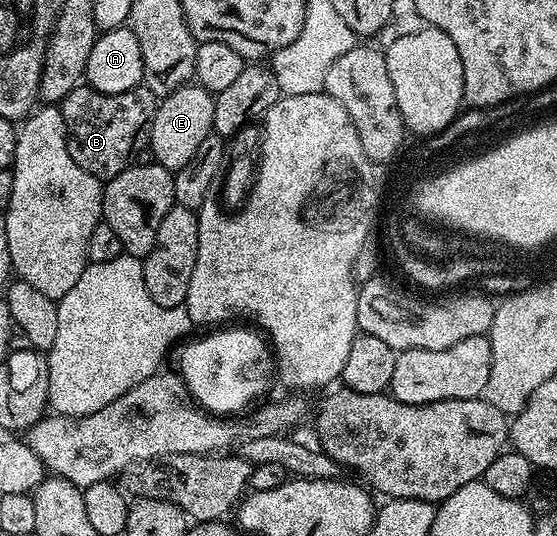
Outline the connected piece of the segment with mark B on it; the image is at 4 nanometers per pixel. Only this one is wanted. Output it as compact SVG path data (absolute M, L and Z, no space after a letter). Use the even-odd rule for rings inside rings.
M86 84L76 86L69 96L65 96L61 103L61 109L67 125L67 147L73 160L85 168L97 179L106 180L117 176L125 167L136 161L137 155L148 149L153 128L153 116L157 112L160 99L145 85L133 88L129 92L117 92L116 94L102 94Z

